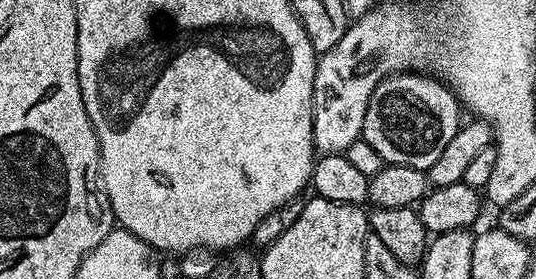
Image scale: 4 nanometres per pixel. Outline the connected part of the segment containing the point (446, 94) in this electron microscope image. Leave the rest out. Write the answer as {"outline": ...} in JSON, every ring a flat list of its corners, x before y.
{"outline":[[422,72,394,74,372,92,362,138,380,152,383,163,429,171,440,152,448,148,448,140,456,136,460,125,458,110,460,103,453,90,437,77]]}

